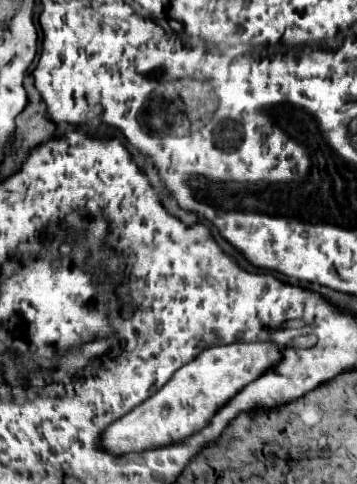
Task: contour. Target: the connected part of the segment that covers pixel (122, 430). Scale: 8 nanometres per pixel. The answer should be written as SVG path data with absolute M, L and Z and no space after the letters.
M234 343L228 347L210 347L194 361L174 373L174 377L150 399L114 421L102 435L102 449L114 455L130 451L146 451L166 443L184 439L200 431L214 411L236 395L244 385L260 377L272 363L280 361L280 349L272 343Z

